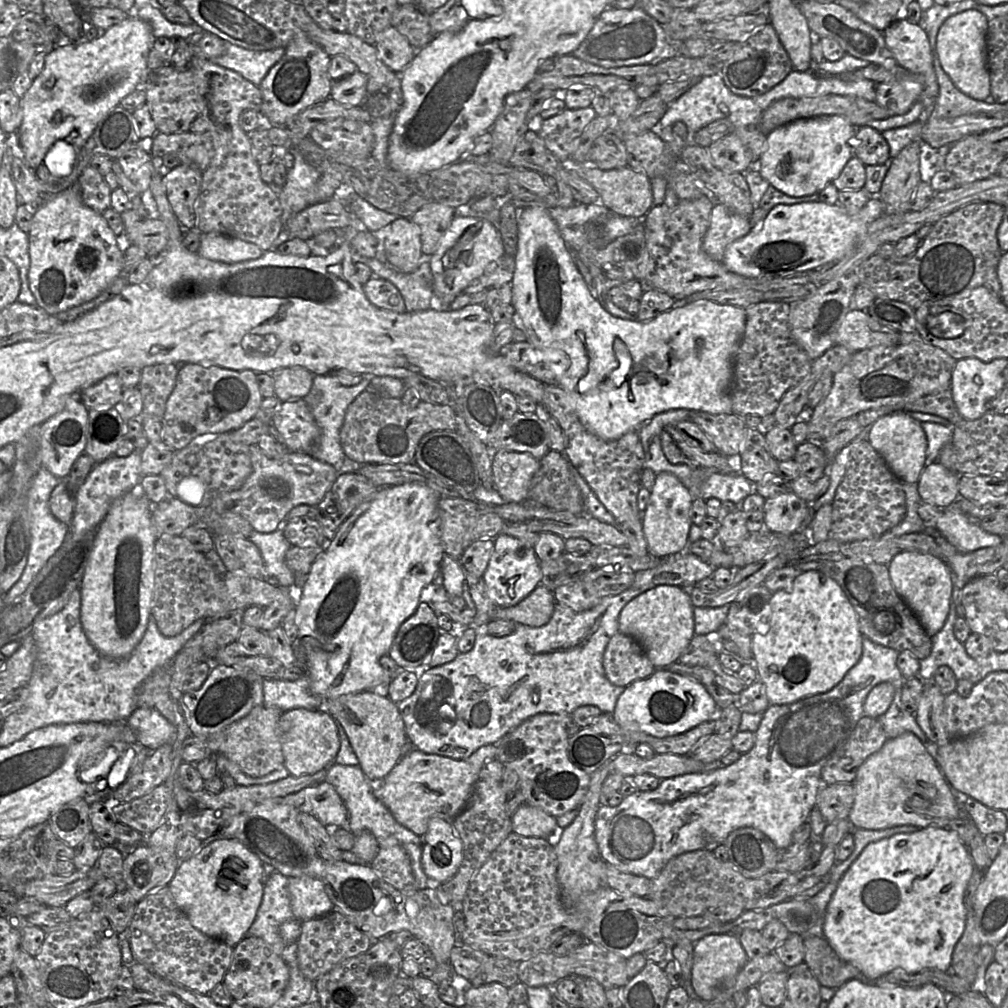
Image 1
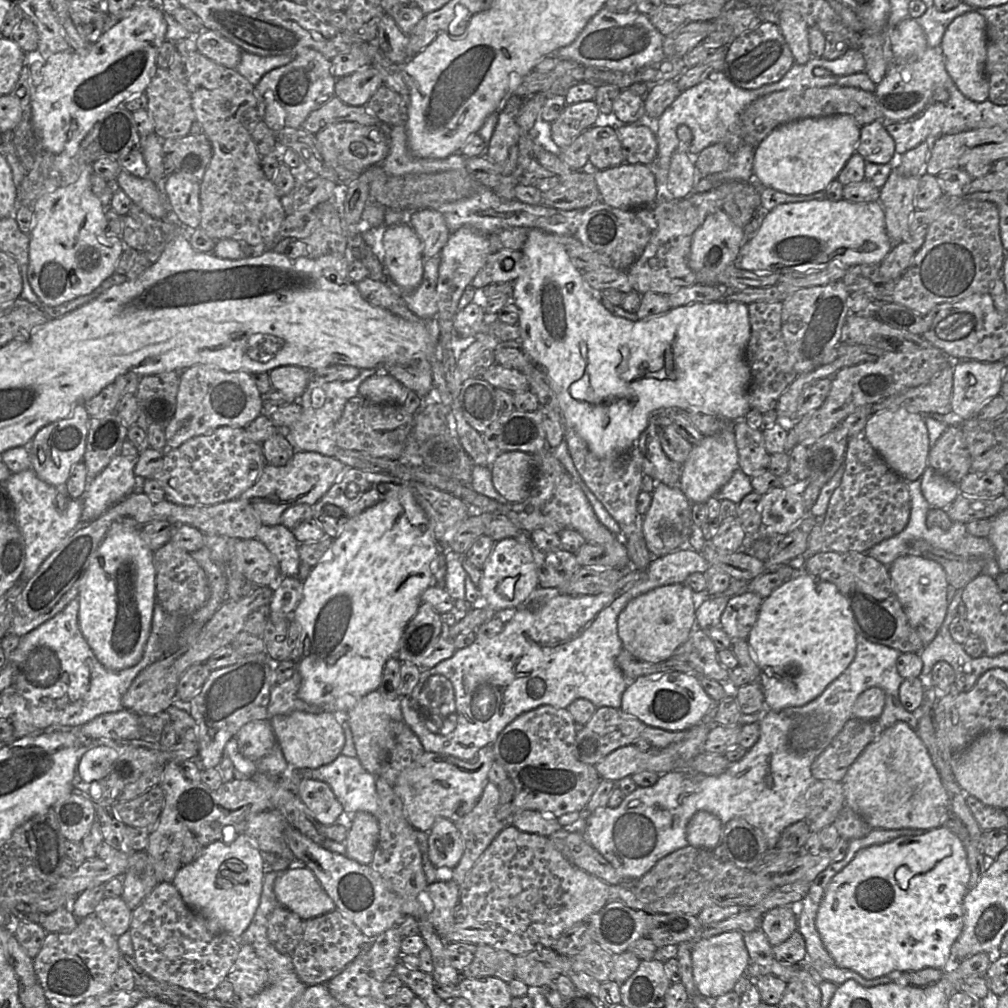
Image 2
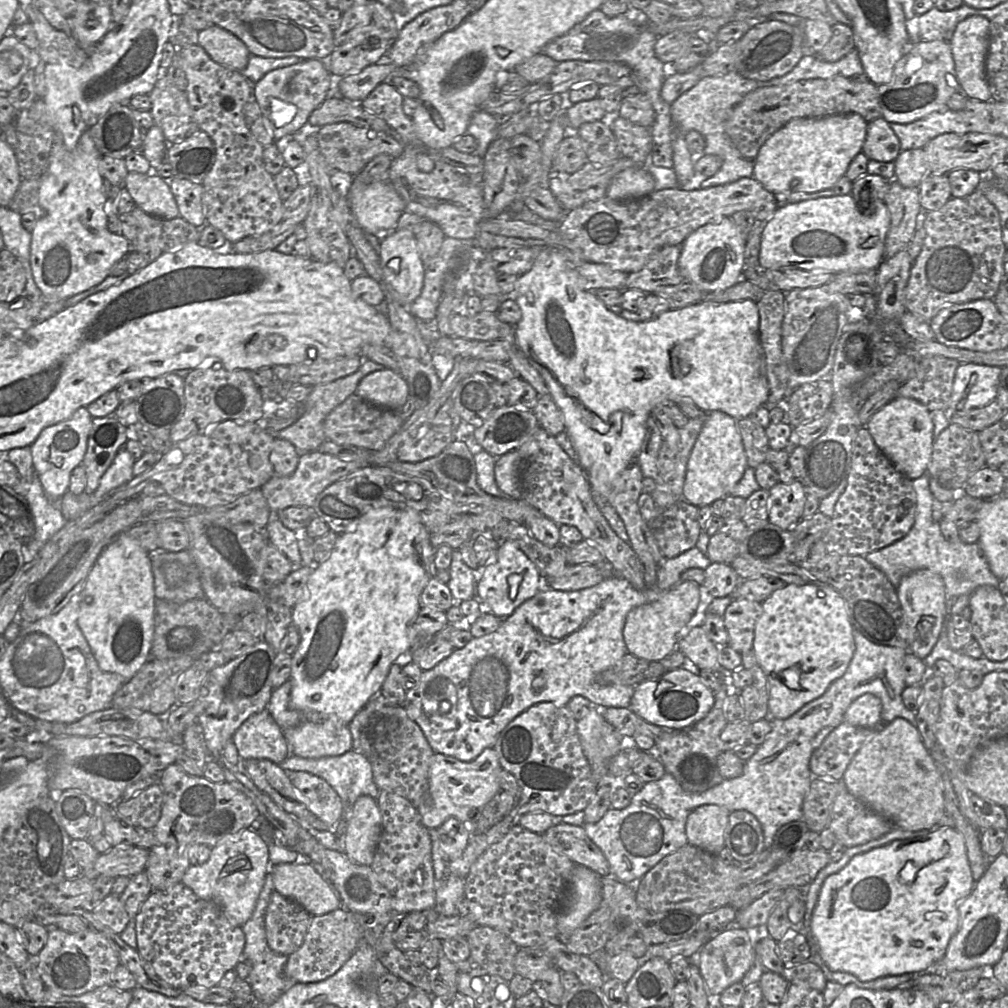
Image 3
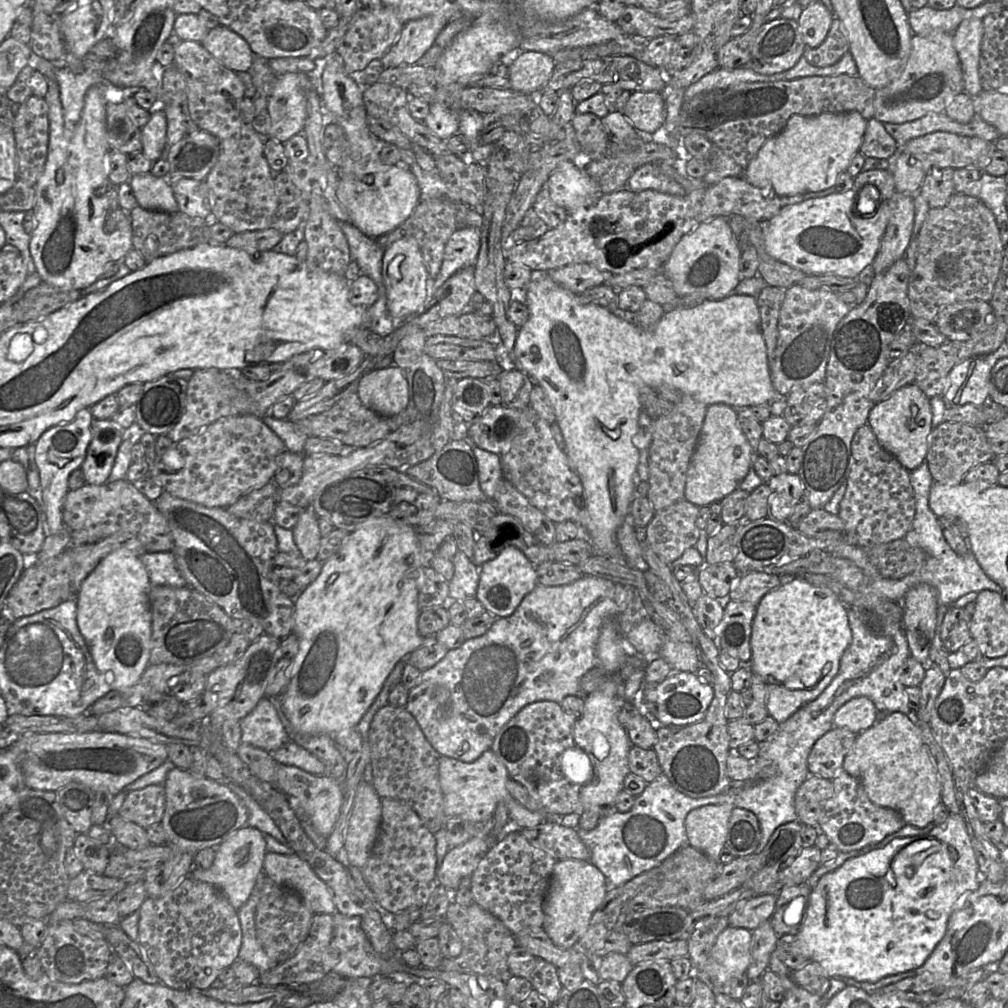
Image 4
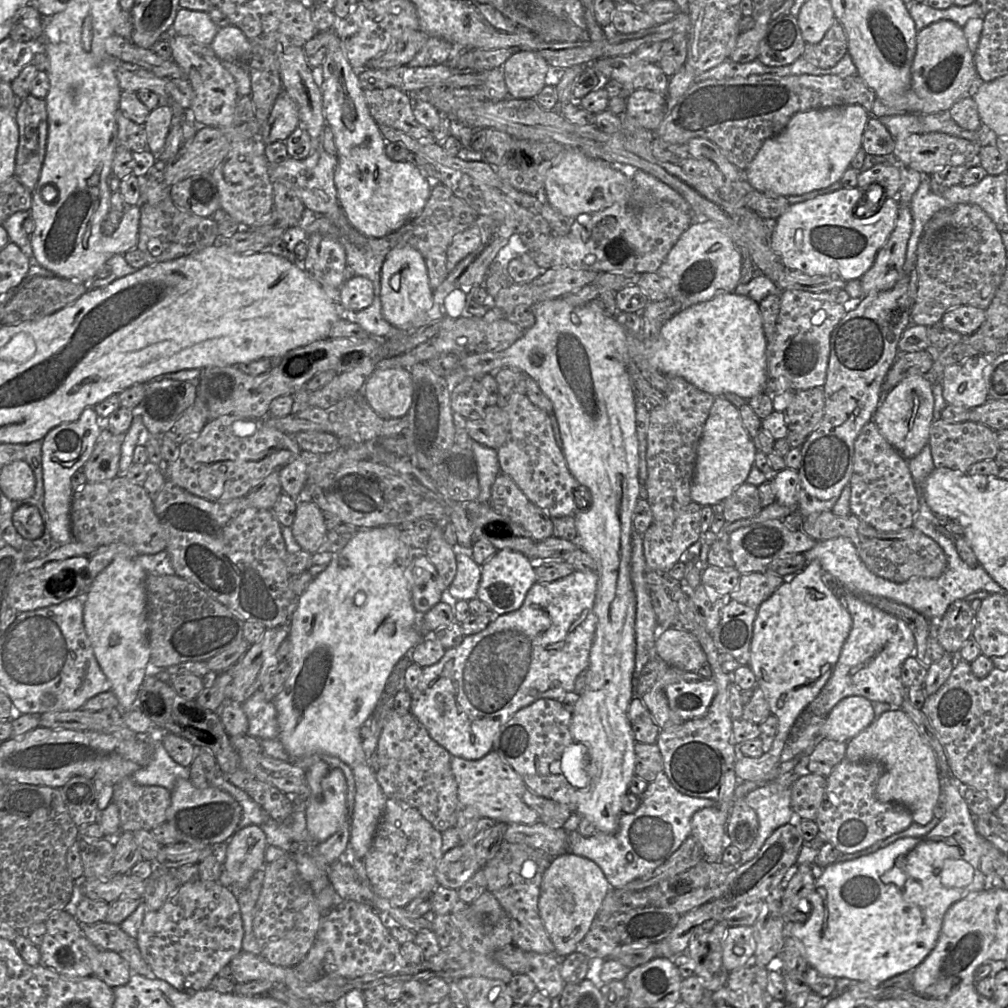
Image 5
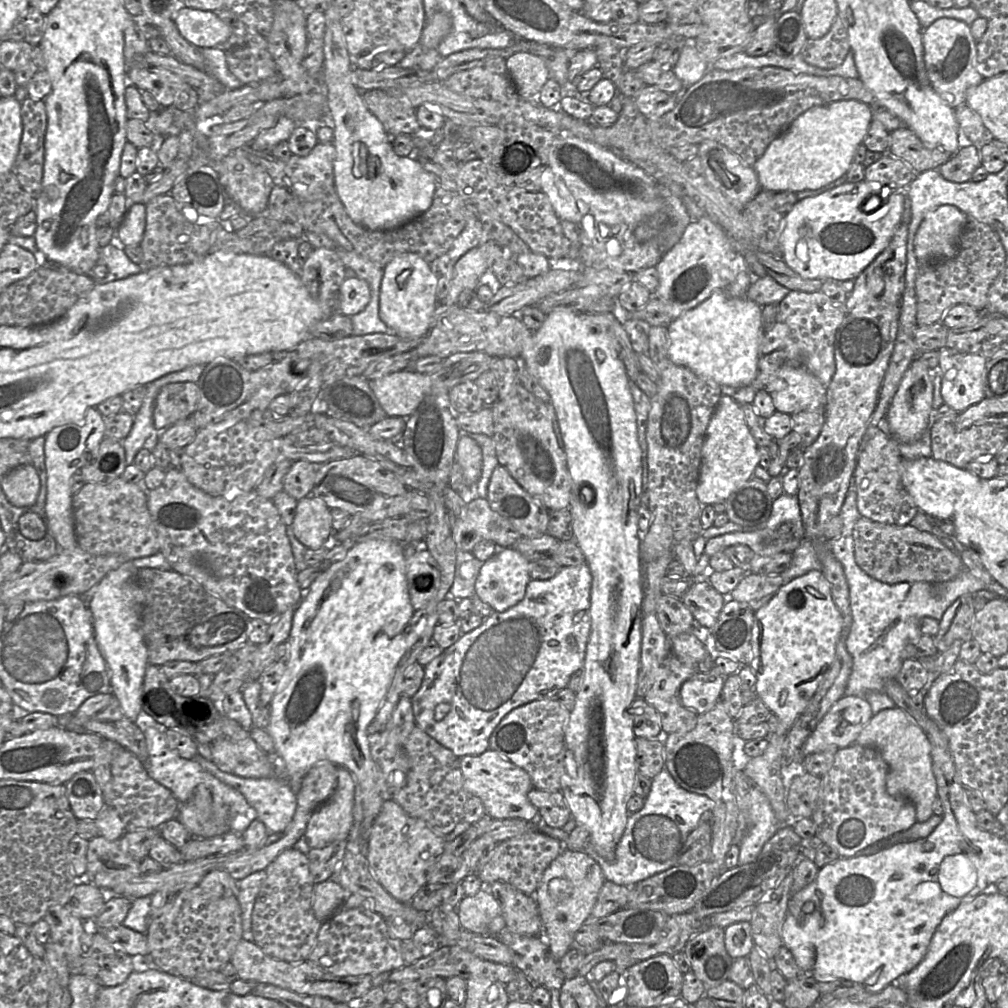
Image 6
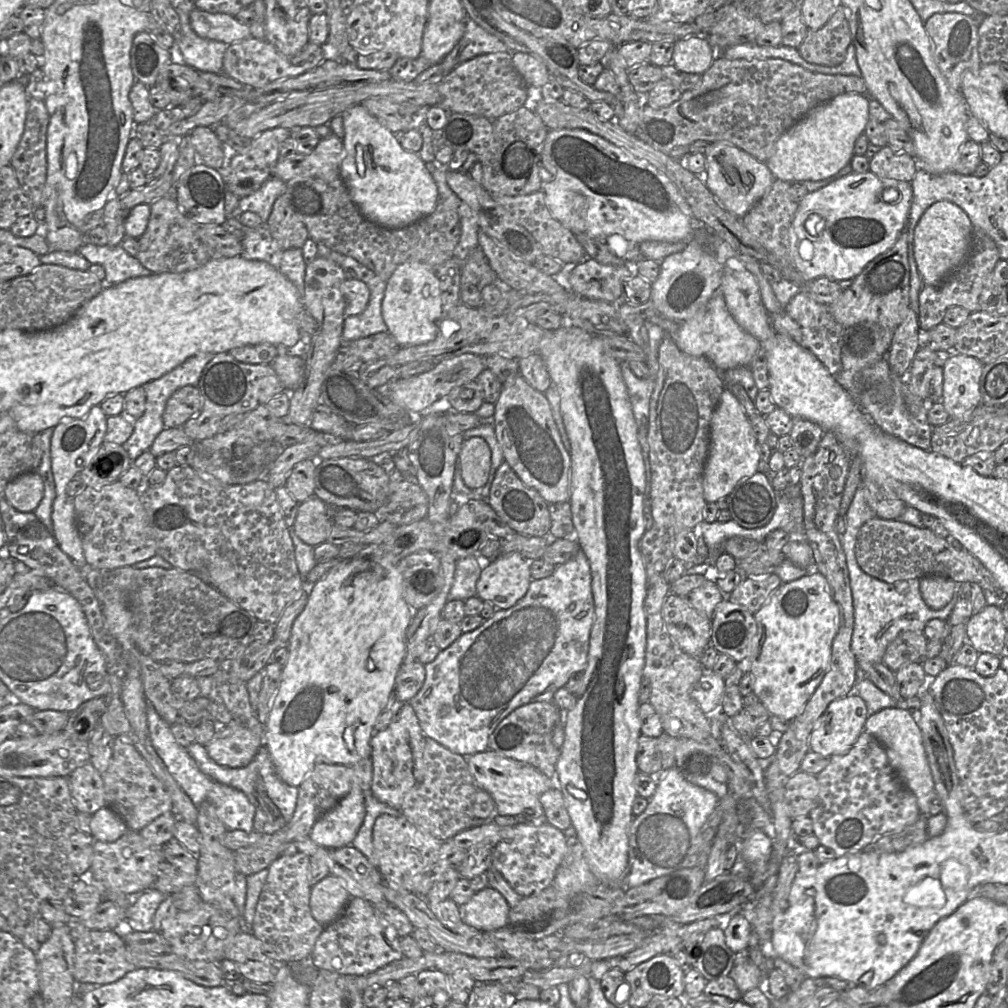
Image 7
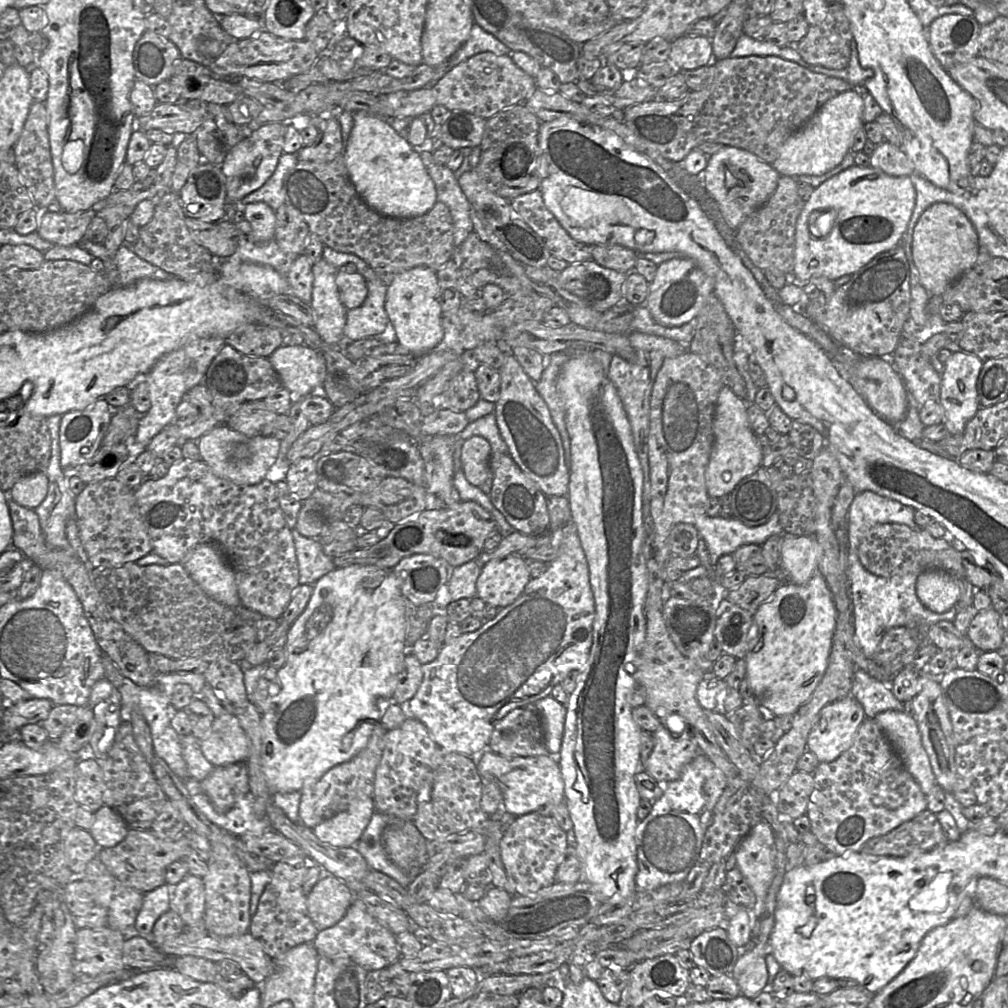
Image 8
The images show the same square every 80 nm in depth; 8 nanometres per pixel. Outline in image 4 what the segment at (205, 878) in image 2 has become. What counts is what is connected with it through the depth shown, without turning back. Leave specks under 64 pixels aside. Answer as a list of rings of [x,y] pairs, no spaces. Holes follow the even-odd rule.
[[[245,825],[229,836],[216,848],[213,865],[208,869],[194,867],[190,876],[198,881],[209,883],[218,888],[238,910],[251,895],[258,875],[263,871],[267,846],[264,834],[257,828]]]

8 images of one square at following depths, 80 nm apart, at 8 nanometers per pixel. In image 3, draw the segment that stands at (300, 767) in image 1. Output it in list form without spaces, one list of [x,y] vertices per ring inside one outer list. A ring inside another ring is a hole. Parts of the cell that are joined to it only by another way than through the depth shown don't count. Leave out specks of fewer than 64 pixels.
[[[334,716],[321,722],[305,721],[282,731],[290,753],[302,758],[340,756],[353,748],[348,725]]]

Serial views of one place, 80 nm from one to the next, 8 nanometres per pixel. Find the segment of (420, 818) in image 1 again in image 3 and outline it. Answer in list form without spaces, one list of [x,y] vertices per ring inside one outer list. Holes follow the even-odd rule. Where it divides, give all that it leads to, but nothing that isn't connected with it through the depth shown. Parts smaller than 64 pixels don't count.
[[[491,747],[484,749],[482,753],[471,762],[463,762],[452,756],[434,753],[430,761],[428,796],[417,808],[423,825],[429,831],[434,831],[450,817],[457,818],[466,825],[470,825],[471,821],[475,820],[485,805],[501,792],[498,782],[498,774],[501,769],[503,768],[499,763],[497,753],[494,748]]]

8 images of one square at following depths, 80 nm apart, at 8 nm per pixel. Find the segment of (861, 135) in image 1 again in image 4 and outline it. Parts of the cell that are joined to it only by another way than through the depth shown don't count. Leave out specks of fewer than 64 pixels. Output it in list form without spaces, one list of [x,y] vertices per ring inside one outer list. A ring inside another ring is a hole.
[[[873,117],[867,122],[859,151],[865,157],[893,160],[899,152],[899,147],[884,124]]]

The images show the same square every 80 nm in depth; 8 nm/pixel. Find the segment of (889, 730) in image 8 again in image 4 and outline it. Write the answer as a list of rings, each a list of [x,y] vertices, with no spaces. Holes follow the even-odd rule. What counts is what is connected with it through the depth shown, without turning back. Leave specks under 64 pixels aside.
[[[892,712],[883,720],[876,721],[869,729],[859,733],[844,759],[843,769],[859,780],[874,804],[898,811],[905,824],[924,828],[934,821],[936,810],[942,803],[942,789],[937,768],[913,716]]]

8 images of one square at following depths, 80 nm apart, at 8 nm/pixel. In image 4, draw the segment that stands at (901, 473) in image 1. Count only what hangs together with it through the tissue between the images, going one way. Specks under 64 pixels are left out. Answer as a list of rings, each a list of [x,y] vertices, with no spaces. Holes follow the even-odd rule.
[[[914,383],[907,384],[874,405],[869,413],[867,425],[872,428],[880,445],[906,470],[911,471],[926,458],[928,436],[932,431],[930,399]]]

